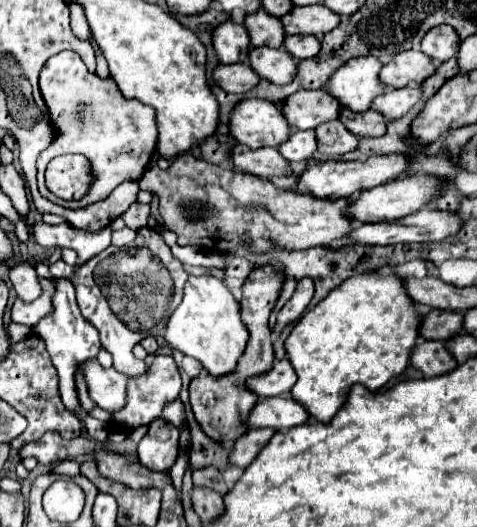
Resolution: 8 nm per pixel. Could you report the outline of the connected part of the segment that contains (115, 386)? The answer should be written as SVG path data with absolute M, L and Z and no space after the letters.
M91 359L79 369L89 385L91 399L107 411L119 411L127 403L127 377L123 373L111 369L103 369L97 359Z

